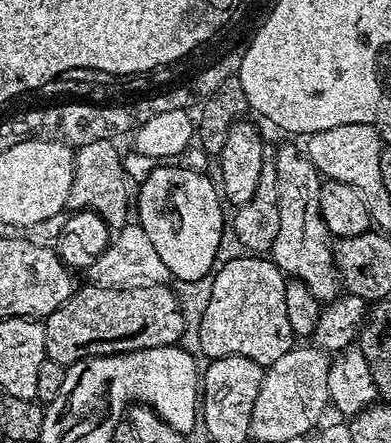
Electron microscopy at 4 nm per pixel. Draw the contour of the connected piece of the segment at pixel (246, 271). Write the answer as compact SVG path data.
M245 256L218 266L213 277L212 296L209 297L208 308L204 311L200 327L201 353L207 355L207 359L244 356L265 368L280 360L284 352L292 349L296 339L292 332L292 324L288 324L288 311L284 305L287 279L273 260L266 256Z

